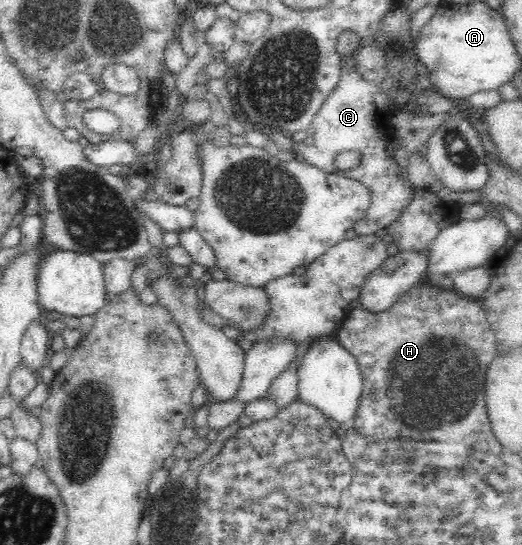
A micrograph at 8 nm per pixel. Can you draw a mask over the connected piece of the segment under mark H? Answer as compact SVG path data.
M420 283L384 313L371 313L355 304L335 337L358 362L363 382L354 427L368 439L458 442L469 448L504 456L490 428L486 405L486 372L497 355L492 325L479 300L435 285Z

